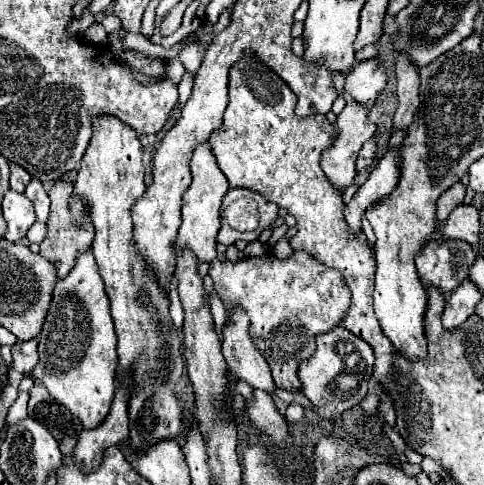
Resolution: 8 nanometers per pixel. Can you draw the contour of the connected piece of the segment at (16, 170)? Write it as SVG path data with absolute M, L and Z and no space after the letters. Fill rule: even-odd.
M10 164L10 168L12 168L12 174L10 174L10 188L18 190L18 192L24 192L26 184L30 182L30 174L28 174L22 166L18 166L18 164Z

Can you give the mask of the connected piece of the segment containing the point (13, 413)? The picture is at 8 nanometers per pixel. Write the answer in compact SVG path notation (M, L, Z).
M20 392L18 394L18 398L16 398L16 402L10 406L10 410L8 410L8 418L6 418L6 424L10 426L12 422L18 422L18 420L24 420L24 416L26 416L26 404L28 404L28 398L30 398L30 394L28 392Z

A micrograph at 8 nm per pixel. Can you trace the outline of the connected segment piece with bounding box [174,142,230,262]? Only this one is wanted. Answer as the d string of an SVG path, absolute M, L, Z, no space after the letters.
M202 142L196 146L192 156L192 184L182 196L182 226L178 232L178 240L174 244L176 252L182 248L190 248L198 262L214 262L216 258L216 236L220 232L220 204L224 194L228 192L228 180L216 164L210 142Z

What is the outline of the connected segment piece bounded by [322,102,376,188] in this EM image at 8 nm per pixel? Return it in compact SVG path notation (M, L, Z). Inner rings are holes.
M348 102L338 114L338 138L326 154L322 154L322 168L336 188L346 188L356 176L356 158L366 140L376 132L376 124L368 118L370 108L358 102Z

